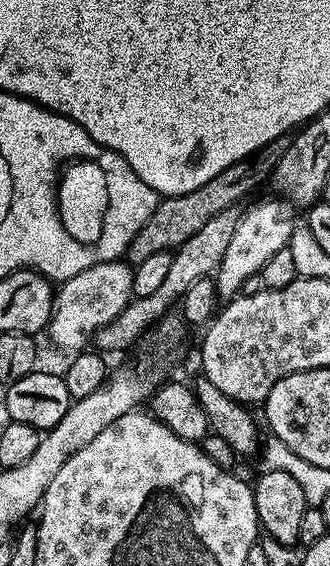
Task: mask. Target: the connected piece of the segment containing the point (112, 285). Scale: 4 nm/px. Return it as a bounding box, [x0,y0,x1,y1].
[46,259,134,350]

